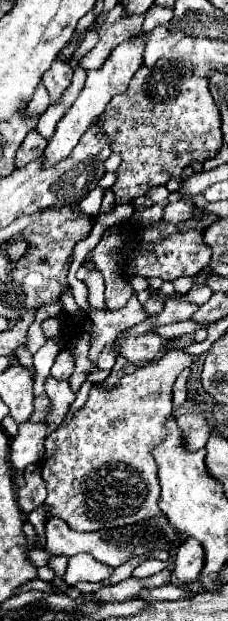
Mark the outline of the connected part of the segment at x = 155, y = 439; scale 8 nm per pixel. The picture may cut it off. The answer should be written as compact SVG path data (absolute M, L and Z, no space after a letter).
M171 349L171 351L167 351L163 355L163 359L153 361L151 365L141 367L135 373L123 375L123 379L119 381L119 385L113 391L103 391L103 389L95 389L95 387L89 391L87 403L73 417L73 421L69 421L67 425L59 427L45 441L45 449L47 451L45 451L45 457L41 461L41 471L43 471L43 479L47 481L47 499L45 499L45 503L51 507L51 513L49 515L57 515L57 517L65 519L71 525L71 529L75 529L75 531L99 531L99 529L111 529L111 527L123 527L123 525L139 523L139 521L151 519L151 515L157 515L159 513L159 507L157 507L157 501L159 501L159 477L157 477L157 463L155 463L151 451L163 441L163 435L167 435L165 421L167 421L167 417L171 417L171 411L173 411L173 407L171 407L171 387L173 387L177 375L185 367L191 367L193 361L195 361L195 355L187 353L185 349Z

